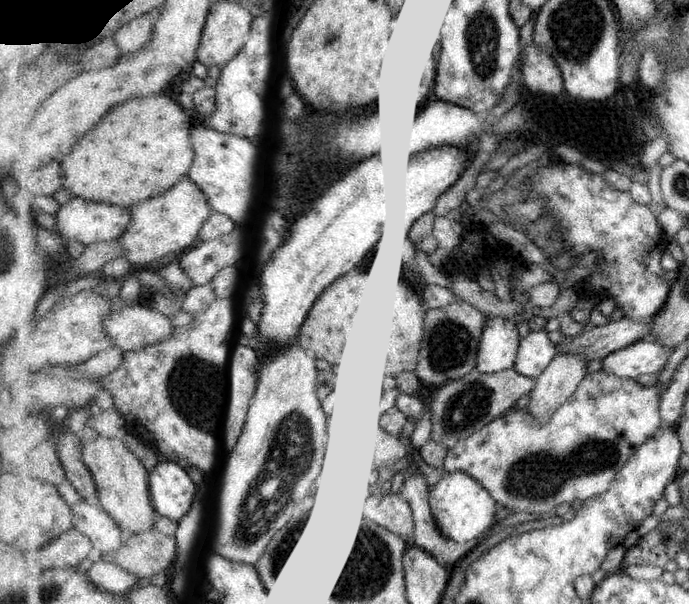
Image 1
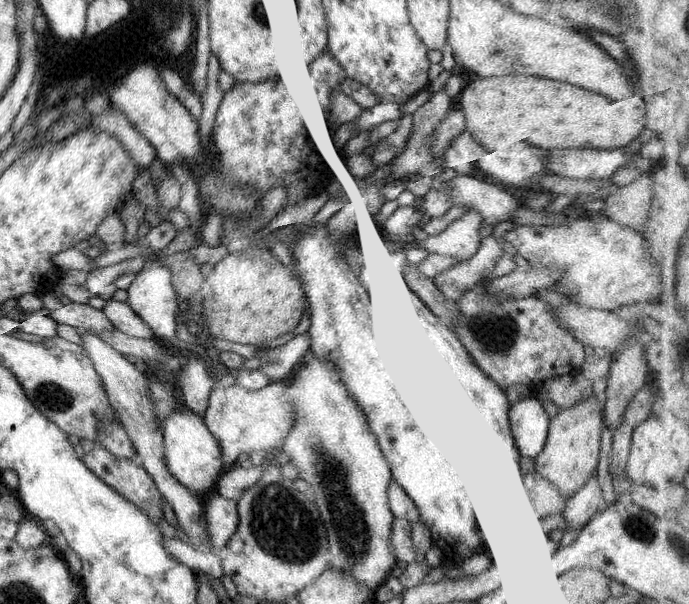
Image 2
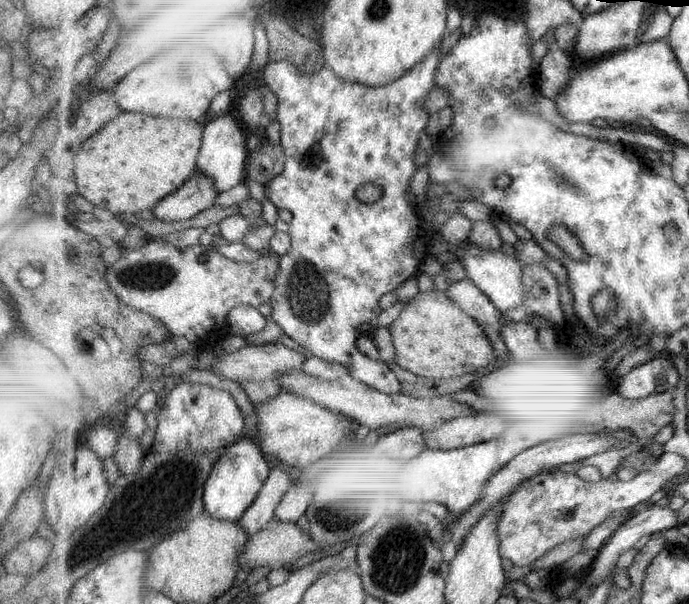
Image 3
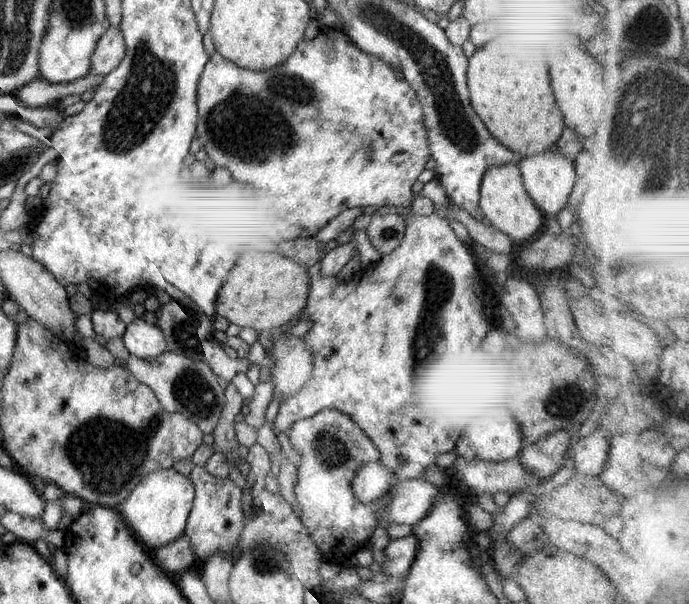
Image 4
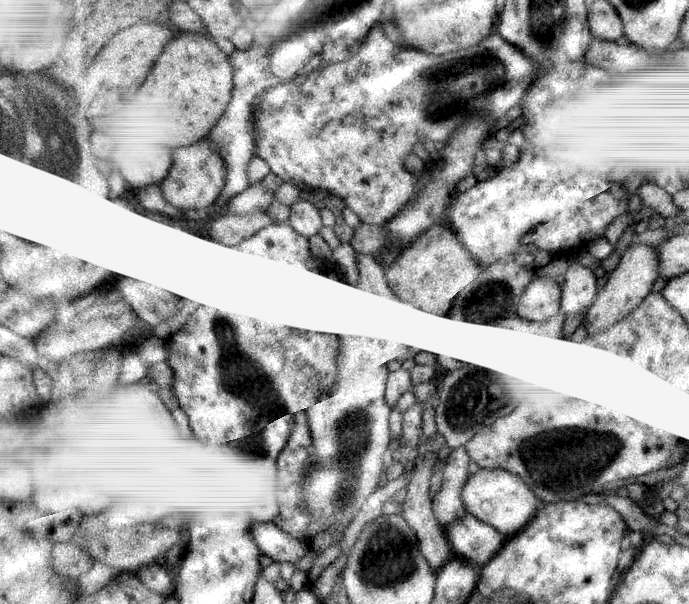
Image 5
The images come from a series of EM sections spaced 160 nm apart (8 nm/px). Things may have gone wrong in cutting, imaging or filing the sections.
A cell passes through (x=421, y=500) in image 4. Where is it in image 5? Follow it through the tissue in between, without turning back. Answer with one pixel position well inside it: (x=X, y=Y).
(x=271, y=542)

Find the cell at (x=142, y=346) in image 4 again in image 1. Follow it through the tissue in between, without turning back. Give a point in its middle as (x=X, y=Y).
(x=496, y=351)

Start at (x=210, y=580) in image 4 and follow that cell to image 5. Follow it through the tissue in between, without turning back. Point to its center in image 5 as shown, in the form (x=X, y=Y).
(x=415, y=509)

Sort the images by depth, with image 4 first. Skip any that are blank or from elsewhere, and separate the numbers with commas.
4, 5, 1, 2, 3

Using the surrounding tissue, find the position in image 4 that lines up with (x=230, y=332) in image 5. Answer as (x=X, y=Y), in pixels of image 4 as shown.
(x=445, y=282)

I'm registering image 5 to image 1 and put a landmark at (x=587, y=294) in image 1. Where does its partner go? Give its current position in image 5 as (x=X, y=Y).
(x=617, y=225)

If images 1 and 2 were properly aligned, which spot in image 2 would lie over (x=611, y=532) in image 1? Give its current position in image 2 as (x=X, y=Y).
(x=31, y=478)

